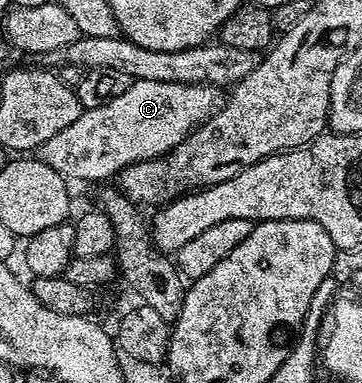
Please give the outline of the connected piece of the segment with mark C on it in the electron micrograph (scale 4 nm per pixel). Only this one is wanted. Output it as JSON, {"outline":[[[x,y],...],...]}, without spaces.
{"outline":[[[136,79],[115,100],[107,100],[101,106],[90,106],[82,109],[79,120],[63,128],[56,136],[51,136],[42,146],[37,147],[35,157],[47,168],[55,168],[66,180],[78,178],[81,182],[101,182],[104,178],[118,175],[135,162],[160,158],[168,155],[170,150],[188,138],[202,122],[213,117],[214,110],[221,105],[223,94],[218,87],[205,84],[187,84],[186,82],[164,82],[163,80]]]}

